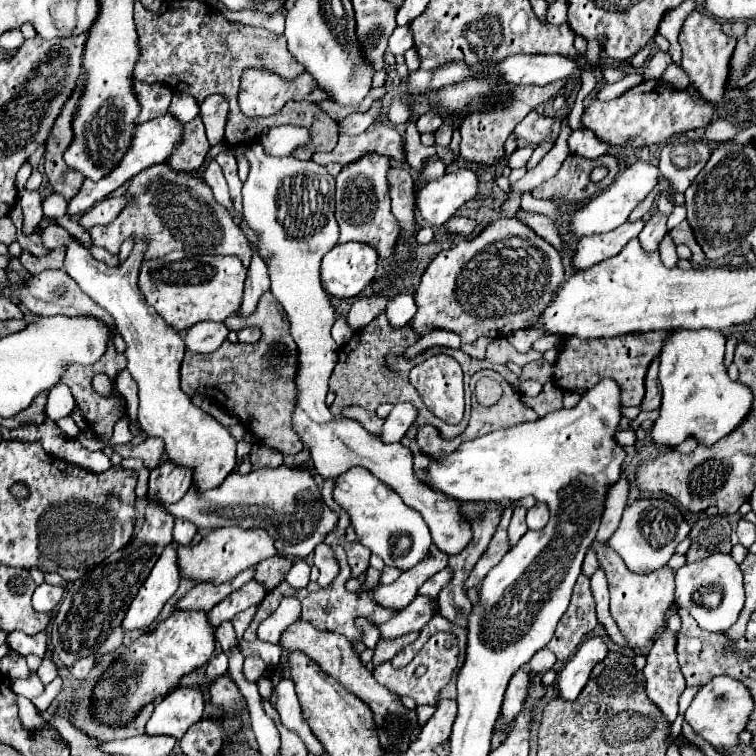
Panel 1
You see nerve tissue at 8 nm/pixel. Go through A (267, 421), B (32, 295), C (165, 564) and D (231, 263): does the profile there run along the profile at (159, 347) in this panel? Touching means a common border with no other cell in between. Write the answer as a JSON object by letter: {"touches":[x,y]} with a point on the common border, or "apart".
{"A":{"touches":[179,377]},"B":{"touches":[89,297]},"C":"apart","D":{"touches":[152,305]}}

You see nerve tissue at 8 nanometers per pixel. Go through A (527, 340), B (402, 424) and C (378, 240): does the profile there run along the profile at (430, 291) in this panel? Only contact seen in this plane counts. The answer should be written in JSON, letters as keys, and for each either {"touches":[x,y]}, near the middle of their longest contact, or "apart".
{"A":{"touches":[517,330]},"B":"apart","C":"apart"}

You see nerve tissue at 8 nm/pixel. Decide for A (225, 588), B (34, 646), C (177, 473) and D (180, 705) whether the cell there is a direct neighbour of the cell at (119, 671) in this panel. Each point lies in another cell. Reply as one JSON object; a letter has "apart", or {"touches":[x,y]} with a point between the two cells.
{"A":{"touches":[192,608]},"B":"apart","C":"apart","D":{"touches":[166,695]}}

